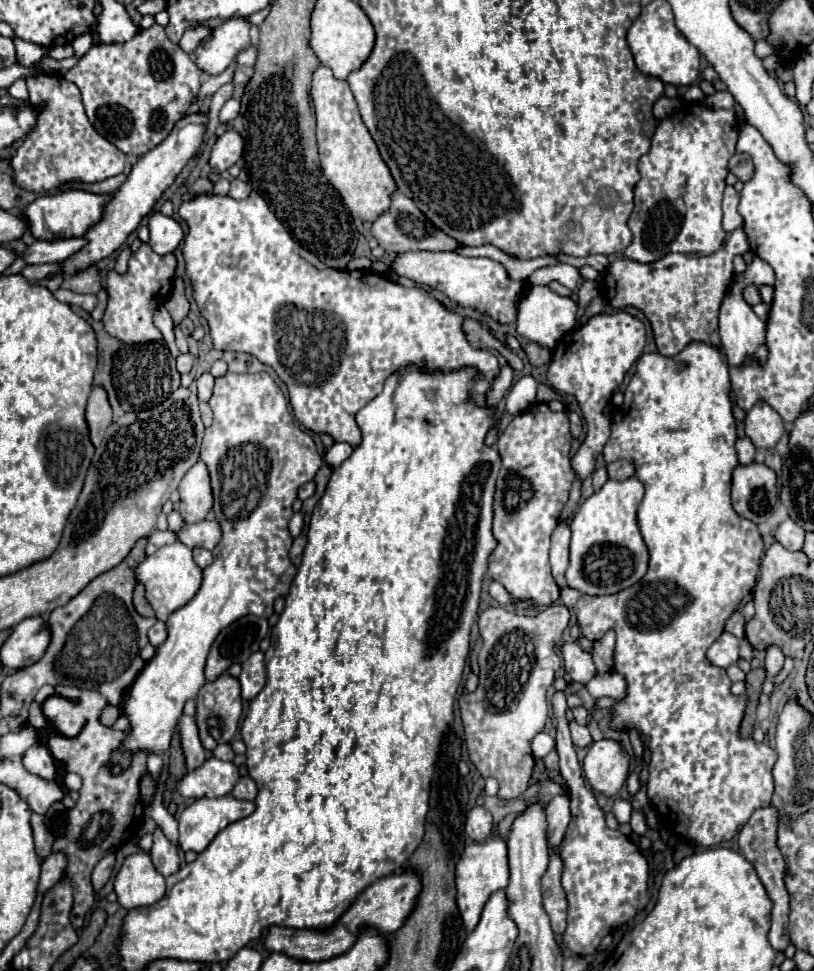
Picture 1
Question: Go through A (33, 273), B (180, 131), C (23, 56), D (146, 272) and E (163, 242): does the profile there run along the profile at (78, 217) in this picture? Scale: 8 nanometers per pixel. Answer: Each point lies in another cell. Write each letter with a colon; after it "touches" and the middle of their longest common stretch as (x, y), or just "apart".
A: apart
B: touches (102, 216)
C: apart
D: apart
E: apart

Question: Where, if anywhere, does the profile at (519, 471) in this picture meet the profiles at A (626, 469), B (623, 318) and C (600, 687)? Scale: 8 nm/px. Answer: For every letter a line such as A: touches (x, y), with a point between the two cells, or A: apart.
A: apart
B: touches (572, 466)
C: apart

